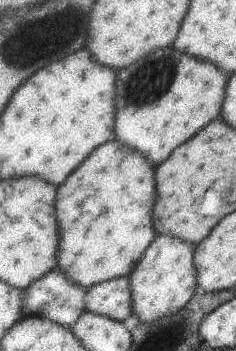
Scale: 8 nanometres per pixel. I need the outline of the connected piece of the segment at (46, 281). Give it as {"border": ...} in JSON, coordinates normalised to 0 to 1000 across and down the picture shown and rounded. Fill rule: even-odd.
{"border":[[[242,761],[93,826],[93,900],[157,897],[292,932],[356,892],[364,823],[301,806]]]}

